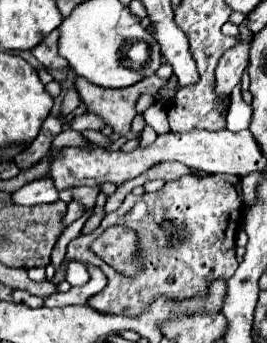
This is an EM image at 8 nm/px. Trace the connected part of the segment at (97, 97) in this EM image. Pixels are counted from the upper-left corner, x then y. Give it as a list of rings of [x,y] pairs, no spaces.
[[[159,76],[143,78],[135,86],[129,86],[123,90],[107,90],[107,88],[95,86],[83,78],[77,78],[77,82],[75,82],[77,92],[81,94],[81,100],[87,106],[87,112],[101,116],[117,134],[125,134],[131,130],[131,120],[137,114],[137,110],[135,110],[137,98],[141,94],[155,96],[165,84],[167,84],[167,80],[163,80]]]

